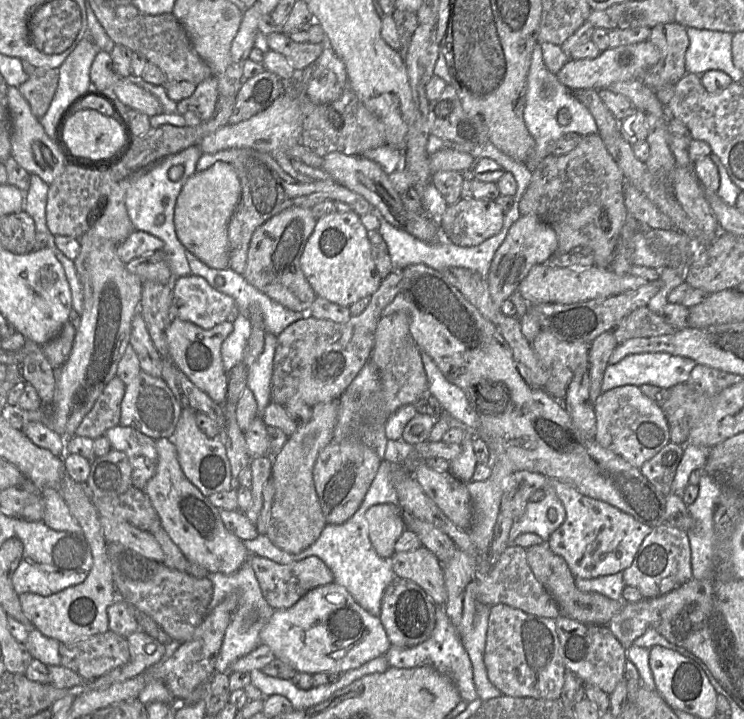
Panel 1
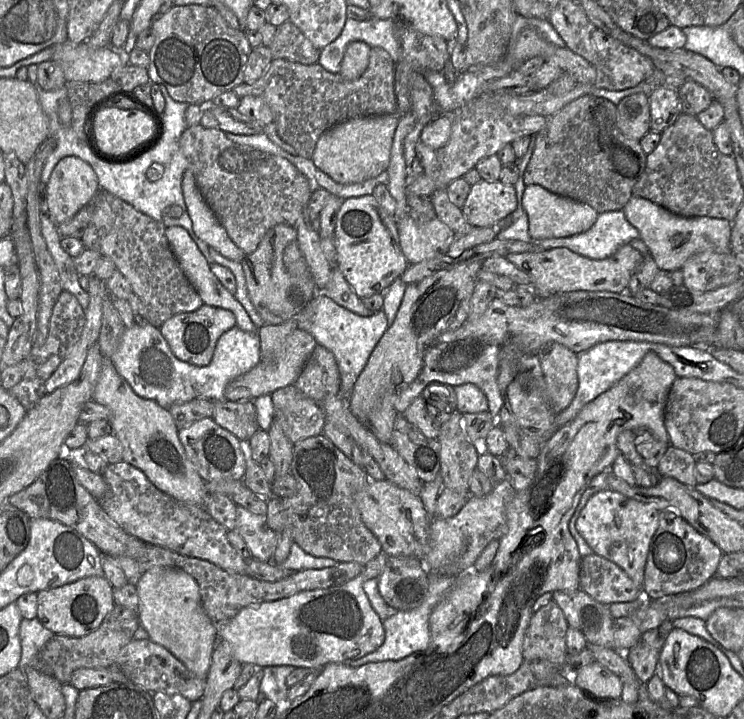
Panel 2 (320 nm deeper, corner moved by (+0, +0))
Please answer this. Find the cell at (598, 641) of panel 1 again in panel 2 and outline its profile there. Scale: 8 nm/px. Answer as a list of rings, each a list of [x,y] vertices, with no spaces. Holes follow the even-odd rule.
[[[580,588],[552,594],[552,601],[562,609],[569,627],[581,631],[588,644],[614,648],[614,618],[608,606],[596,602]]]

